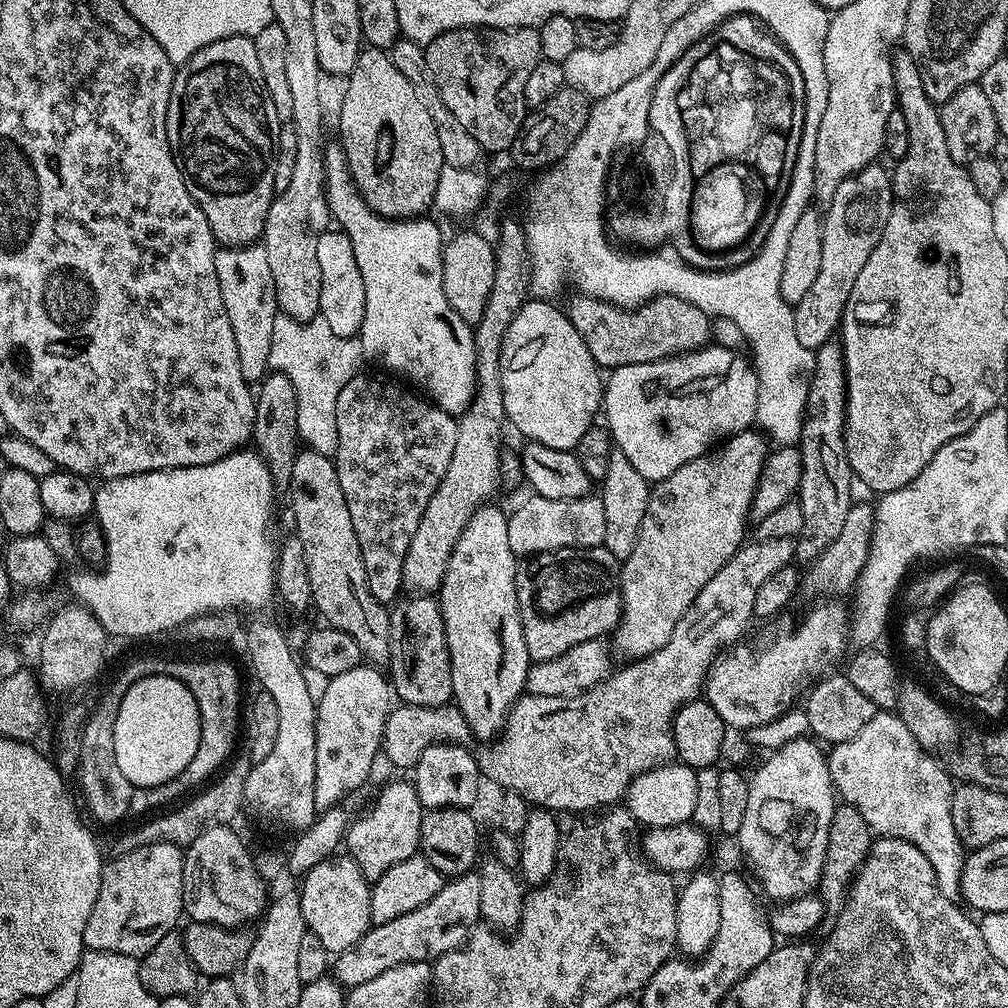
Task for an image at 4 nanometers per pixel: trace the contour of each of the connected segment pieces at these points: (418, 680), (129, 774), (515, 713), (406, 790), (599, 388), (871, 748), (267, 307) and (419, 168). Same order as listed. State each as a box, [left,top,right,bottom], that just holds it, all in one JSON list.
[[388,594,452,708],[114,676,200,788],[479,538,796,814],[347,782,425,882],[500,299,604,452],[827,710,966,896],[214,242,278,382],[338,47,446,220]]

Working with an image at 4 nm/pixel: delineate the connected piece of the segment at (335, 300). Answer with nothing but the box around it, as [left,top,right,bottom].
[318,230,366,337]

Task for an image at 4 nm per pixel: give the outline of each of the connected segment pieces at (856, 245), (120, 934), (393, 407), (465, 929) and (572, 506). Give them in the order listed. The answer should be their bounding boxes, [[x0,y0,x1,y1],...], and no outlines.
[[794,162,892,350],[84,842,184,956],[334,374,458,606],[334,875,480,989],[508,494,606,558]]

